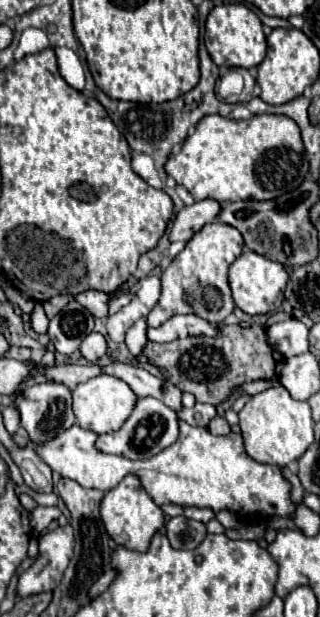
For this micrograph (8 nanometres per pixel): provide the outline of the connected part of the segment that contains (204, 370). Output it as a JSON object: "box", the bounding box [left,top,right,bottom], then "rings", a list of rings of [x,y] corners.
{"box":[142,325,284,405],"rings":[[[222,325],[222,335],[216,339],[212,339],[212,337],[186,337],[186,339],[176,339],[170,343],[148,341],[142,355],[152,365],[156,365],[162,371],[162,375],[168,381],[172,381],[180,391],[188,391],[196,397],[196,401],[210,403],[210,405],[220,405],[220,403],[228,401],[234,395],[234,391],[248,381],[256,381],[256,379],[274,381],[274,379],[278,379],[280,371],[282,371],[282,363],[284,363],[284,359],[278,353],[274,355],[274,349],[266,343],[266,331],[260,325],[254,325],[250,329],[242,329],[238,325]]]}

